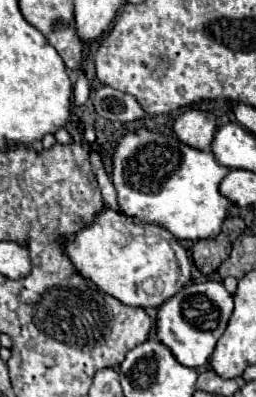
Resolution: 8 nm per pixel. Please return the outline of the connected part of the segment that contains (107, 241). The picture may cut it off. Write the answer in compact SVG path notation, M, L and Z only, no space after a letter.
M105 207L101 213L97 213L93 223L89 227L81 229L73 241L65 241L63 247L83 277L89 277L99 289L117 297L125 305L145 307L145 309L159 307L161 303L171 299L191 280L191 263L187 251L169 231L165 231L157 225L139 223L123 213L115 213L109 207Z

